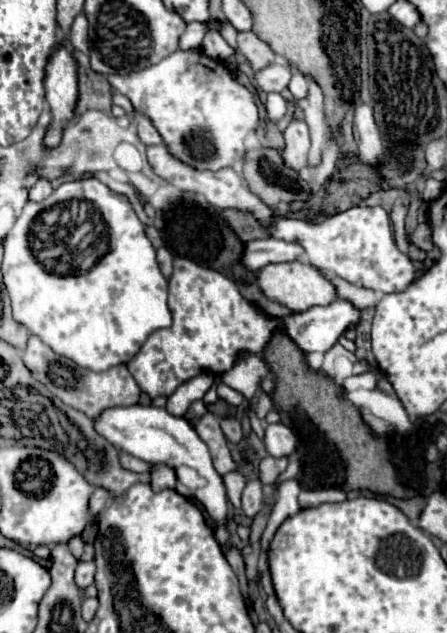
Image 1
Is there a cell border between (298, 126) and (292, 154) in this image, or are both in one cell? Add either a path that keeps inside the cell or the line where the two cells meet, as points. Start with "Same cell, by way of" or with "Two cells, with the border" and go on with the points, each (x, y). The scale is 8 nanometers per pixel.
Same cell, by way of (293, 128)

